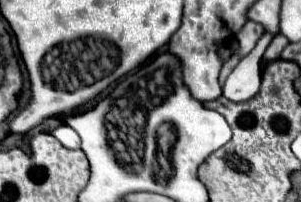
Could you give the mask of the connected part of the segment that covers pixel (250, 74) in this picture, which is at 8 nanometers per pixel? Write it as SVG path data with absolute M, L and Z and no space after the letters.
M265 32L259 38L257 46L235 66L235 70L229 74L229 78L223 86L225 98L229 98L233 102L241 102L241 100L249 100L253 94L259 92L261 62L263 62L263 54L271 40L273 40L273 34Z

